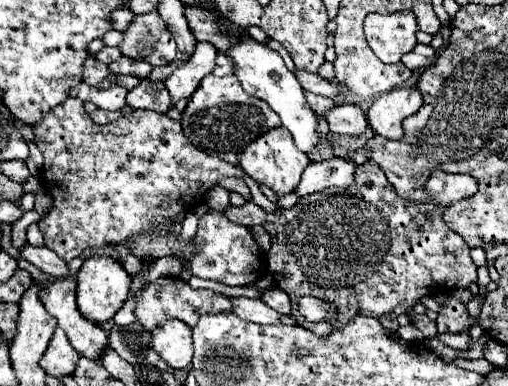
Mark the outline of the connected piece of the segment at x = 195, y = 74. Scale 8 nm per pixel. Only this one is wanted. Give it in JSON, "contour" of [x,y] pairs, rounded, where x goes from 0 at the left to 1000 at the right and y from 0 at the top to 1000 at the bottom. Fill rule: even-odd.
{"contour":[[[394,106],[382,142],[323,210],[327,231],[339,241],[343,267],[358,251],[374,251],[386,236],[386,220],[394,220],[394,210],[421,184],[425,142],[429,127],[421,117],[409,117],[409,106]]]}

